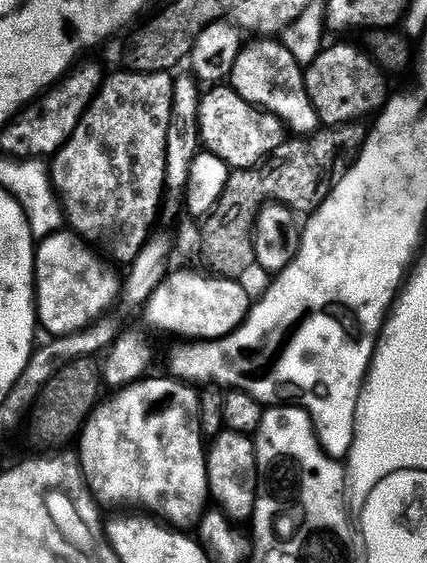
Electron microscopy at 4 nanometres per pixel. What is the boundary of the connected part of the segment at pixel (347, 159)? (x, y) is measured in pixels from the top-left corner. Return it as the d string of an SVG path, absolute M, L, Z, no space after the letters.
M352 123L334 128L323 127L310 139L291 139L295 141L276 151L275 157L279 161L273 162L271 170L263 177L264 193L272 197L270 200L276 206L286 207L295 213L303 213L302 215L314 213L359 155L365 138L365 129L361 126L362 124Z

